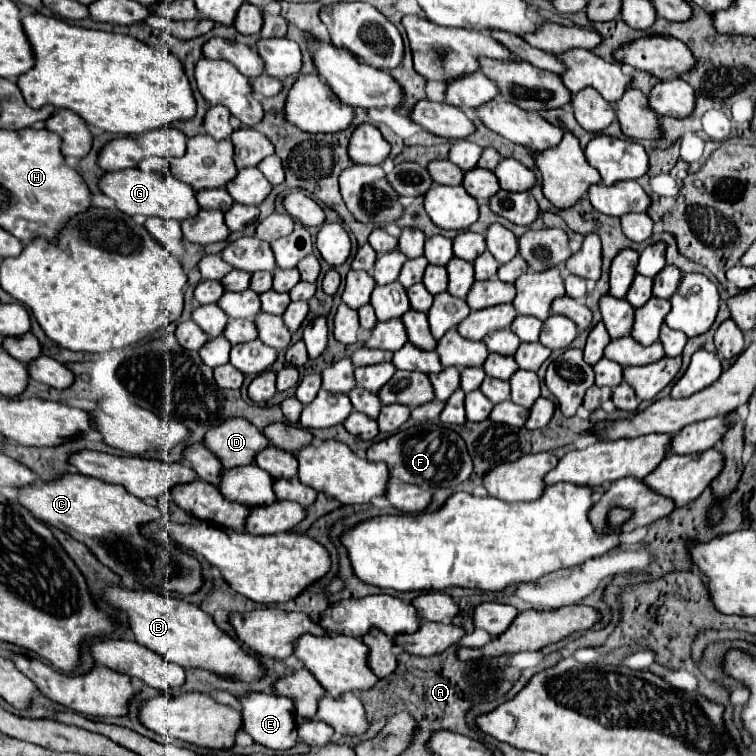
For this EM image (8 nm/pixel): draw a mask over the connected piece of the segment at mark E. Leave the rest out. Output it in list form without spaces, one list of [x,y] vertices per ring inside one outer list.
[[[249,693],[239,699],[243,707],[243,731],[247,731],[255,743],[265,745],[273,751],[287,751],[299,743],[297,723],[295,723],[295,705],[283,695],[265,695],[265,693]]]

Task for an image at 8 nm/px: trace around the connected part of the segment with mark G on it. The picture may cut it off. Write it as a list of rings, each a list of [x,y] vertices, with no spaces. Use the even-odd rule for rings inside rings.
[[[123,169],[115,173],[105,173],[103,179],[99,181],[99,187],[107,197],[115,201],[117,209],[127,215],[145,215],[145,217],[163,217],[163,219],[183,221],[183,219],[195,217],[201,211],[191,185],[171,175],[167,175],[167,181],[163,181],[157,175],[143,173],[139,169]]]

